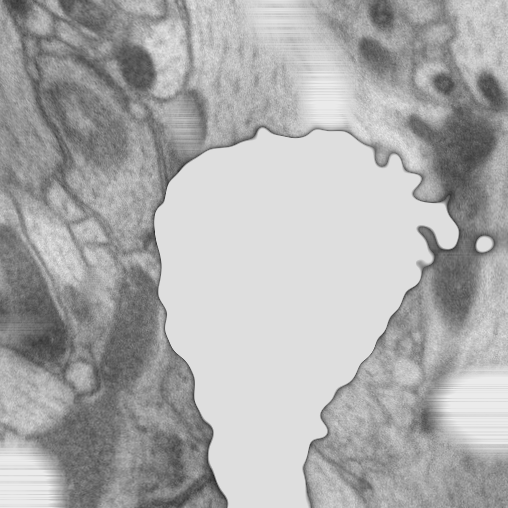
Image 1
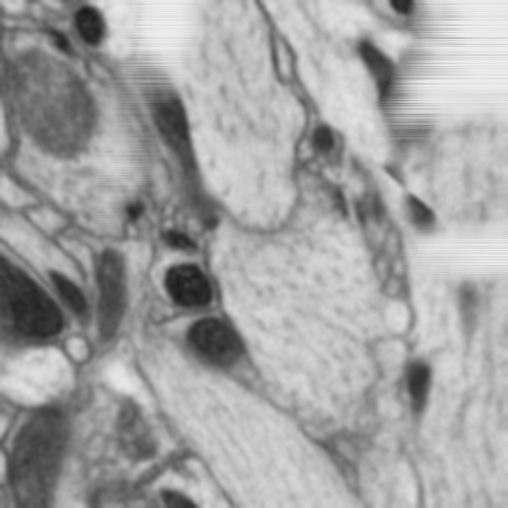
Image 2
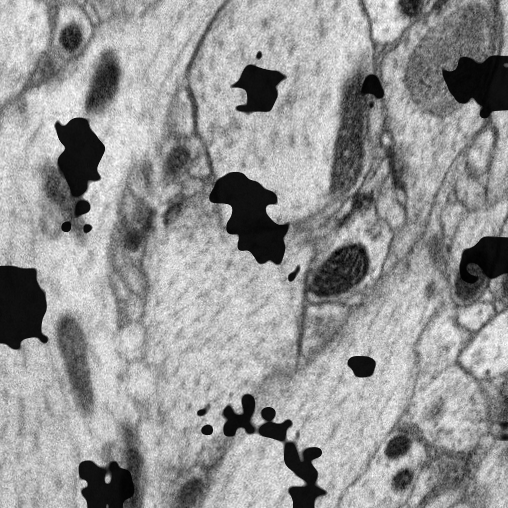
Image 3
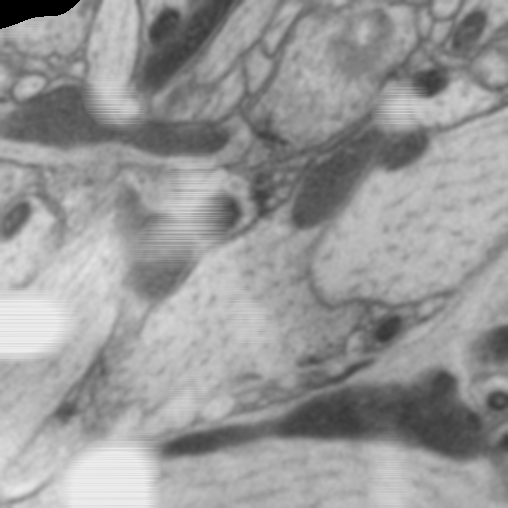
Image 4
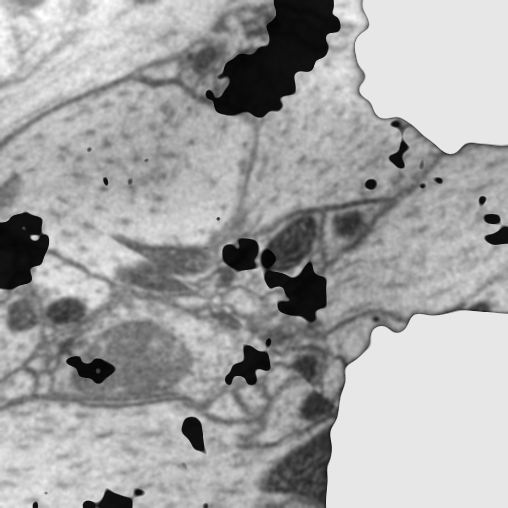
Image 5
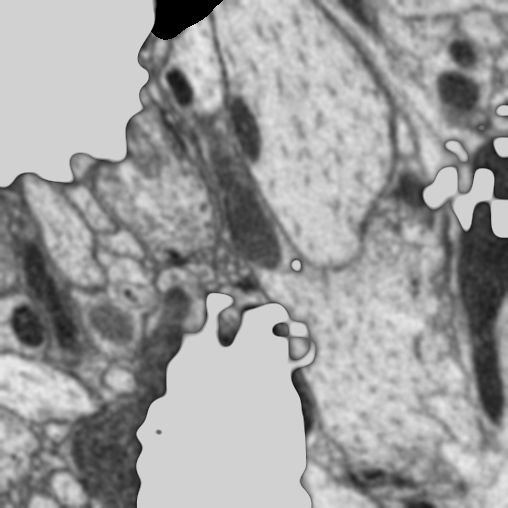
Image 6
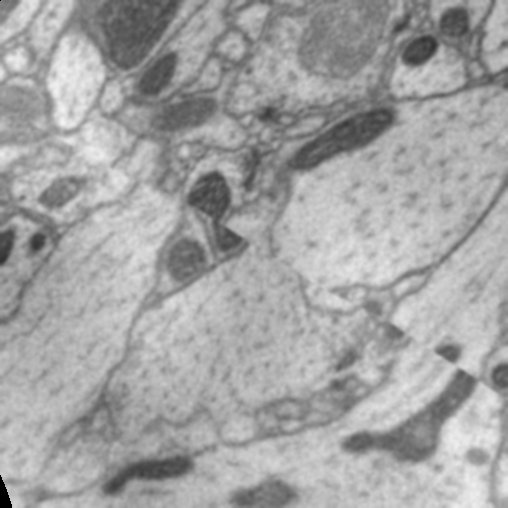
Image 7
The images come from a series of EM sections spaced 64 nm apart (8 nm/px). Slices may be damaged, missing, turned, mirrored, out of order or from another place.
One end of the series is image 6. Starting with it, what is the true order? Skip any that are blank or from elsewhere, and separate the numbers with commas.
6, 4, 1, 2, 7, 5, 3

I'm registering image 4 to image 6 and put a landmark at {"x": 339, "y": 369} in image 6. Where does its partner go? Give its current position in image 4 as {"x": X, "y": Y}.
{"x": 212, "y": 309}

